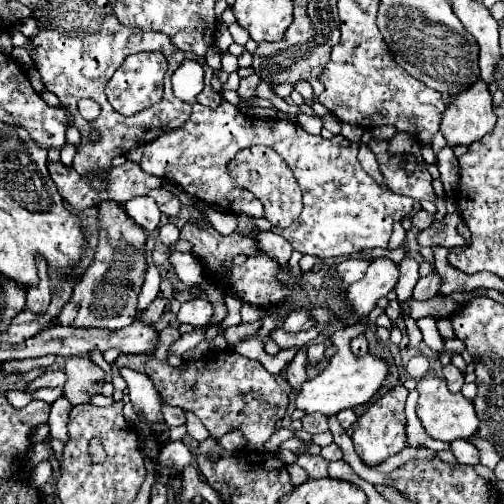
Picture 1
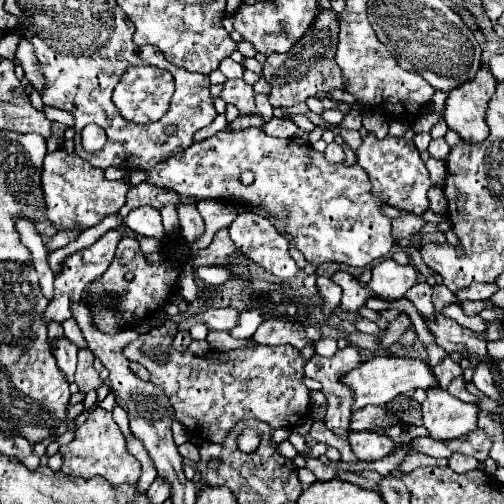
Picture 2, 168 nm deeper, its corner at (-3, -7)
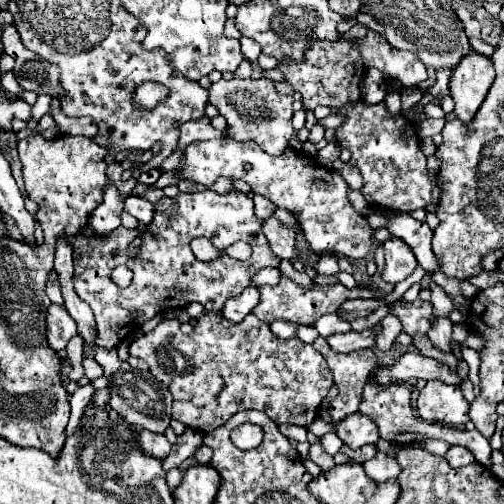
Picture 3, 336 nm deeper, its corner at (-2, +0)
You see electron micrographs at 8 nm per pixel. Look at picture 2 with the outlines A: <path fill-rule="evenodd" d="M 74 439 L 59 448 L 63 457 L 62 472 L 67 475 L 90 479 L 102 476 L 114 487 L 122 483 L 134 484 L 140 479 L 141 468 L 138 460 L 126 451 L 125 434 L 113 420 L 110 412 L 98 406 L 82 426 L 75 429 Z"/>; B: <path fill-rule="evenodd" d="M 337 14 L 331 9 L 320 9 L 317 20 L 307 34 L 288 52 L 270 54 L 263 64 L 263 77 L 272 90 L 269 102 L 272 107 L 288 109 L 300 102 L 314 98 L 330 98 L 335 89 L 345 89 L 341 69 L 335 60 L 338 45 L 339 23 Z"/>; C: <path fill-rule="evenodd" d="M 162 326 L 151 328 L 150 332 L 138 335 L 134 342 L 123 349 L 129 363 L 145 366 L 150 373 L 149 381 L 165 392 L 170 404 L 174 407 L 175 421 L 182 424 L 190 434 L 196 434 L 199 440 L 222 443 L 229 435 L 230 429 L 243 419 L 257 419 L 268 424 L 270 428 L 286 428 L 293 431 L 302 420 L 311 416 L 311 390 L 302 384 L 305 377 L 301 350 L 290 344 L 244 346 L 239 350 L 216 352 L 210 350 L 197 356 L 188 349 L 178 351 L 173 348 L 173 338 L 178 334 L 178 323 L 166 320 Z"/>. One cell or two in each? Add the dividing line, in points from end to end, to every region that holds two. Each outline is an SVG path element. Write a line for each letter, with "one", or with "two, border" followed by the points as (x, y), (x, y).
A: one
B: one
C: one

